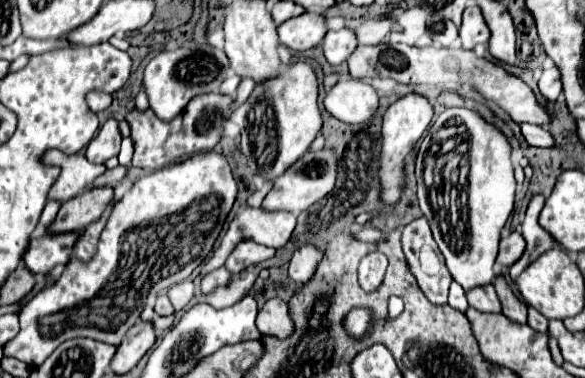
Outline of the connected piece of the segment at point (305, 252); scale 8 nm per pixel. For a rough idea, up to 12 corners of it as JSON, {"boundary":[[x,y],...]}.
{"boundary":[[299,247],[289,263],[289,277],[307,283],[323,249]]}

